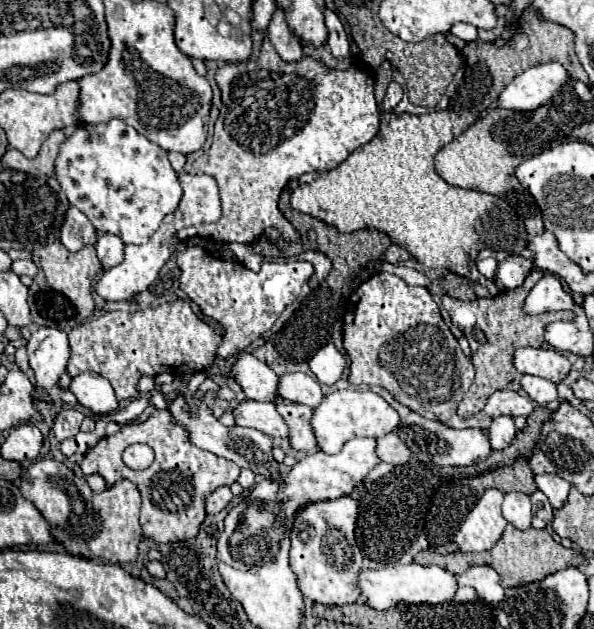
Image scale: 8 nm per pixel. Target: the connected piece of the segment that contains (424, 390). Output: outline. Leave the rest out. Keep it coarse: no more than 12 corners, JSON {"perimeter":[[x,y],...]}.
{"perimeter":[[379,271],[343,325],[353,385],[379,385],[453,429],[529,415],[495,391],[457,405],[475,369],[425,287]]}

